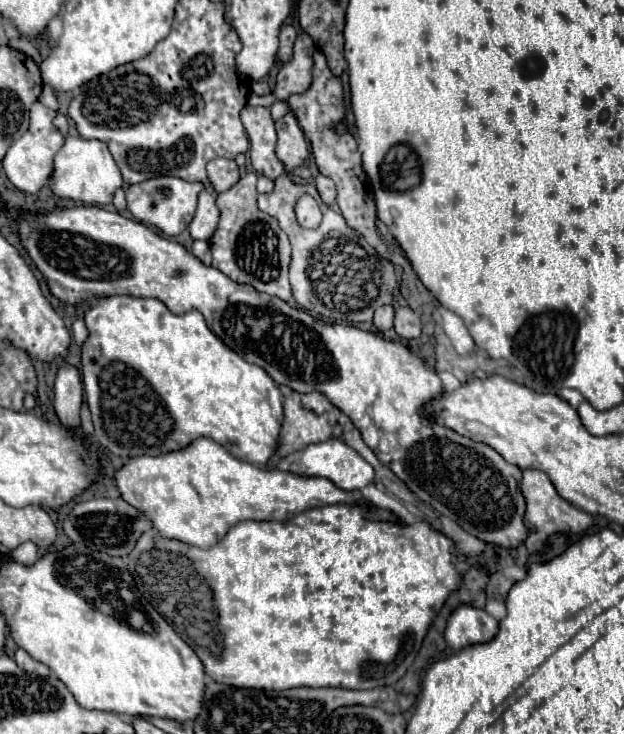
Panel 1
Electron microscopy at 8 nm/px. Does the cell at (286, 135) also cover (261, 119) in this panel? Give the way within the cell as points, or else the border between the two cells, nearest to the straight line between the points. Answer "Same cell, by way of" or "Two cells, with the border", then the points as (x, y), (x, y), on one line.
Two cells, with the border (275, 123), (277, 134), (276, 156), (277, 159), (279, 159), (279, 161), (284, 165), (284, 174)

